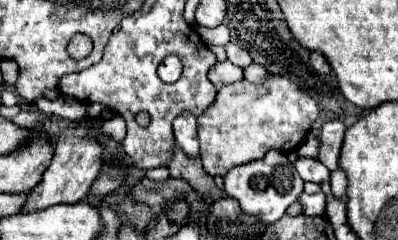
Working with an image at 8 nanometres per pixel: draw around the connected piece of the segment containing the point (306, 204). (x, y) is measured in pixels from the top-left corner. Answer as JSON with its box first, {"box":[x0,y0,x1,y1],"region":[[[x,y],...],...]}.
{"box":[299,191,326,216],"region":[[[322,191],[309,195],[302,192],[299,201],[303,207],[303,213],[310,216],[324,215],[326,209],[326,196]]]}

